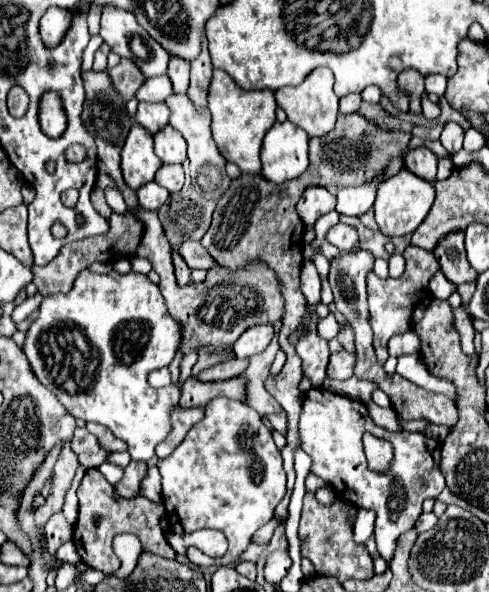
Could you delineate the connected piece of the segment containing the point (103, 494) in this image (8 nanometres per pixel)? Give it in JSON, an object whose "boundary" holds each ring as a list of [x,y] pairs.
{"boundary":[[[88,470],[80,488],[78,488],[78,500],[80,500],[80,510],[78,510],[78,522],[74,530],[74,544],[80,554],[80,558],[94,570],[100,570],[104,574],[114,574],[120,568],[118,556],[114,556],[112,550],[112,540],[118,534],[130,532],[136,534],[144,546],[146,552],[154,552],[166,558],[174,558],[174,550],[166,542],[166,536],[160,528],[160,520],[164,518],[164,504],[154,504],[152,500],[144,496],[136,496],[132,500],[120,498],[112,484],[98,472],[98,470]]]}

